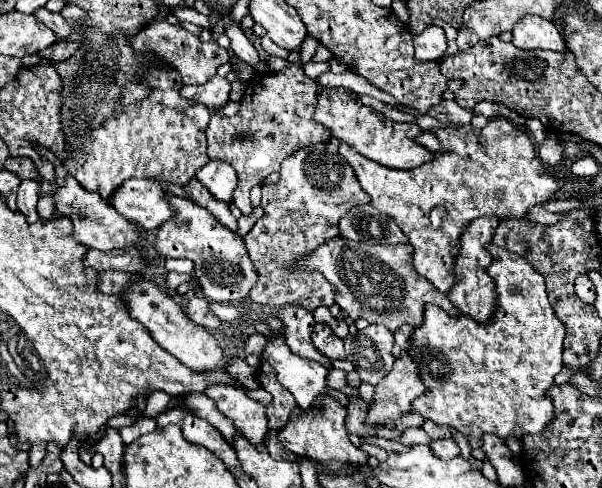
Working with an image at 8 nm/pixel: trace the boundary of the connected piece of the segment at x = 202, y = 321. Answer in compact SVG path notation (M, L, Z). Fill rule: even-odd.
M191 298L189 300L189 320L207 330L215 330L221 326L221 320L209 310L207 298Z

